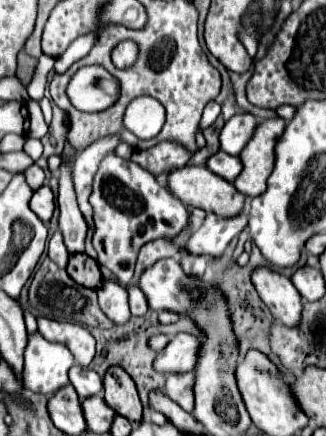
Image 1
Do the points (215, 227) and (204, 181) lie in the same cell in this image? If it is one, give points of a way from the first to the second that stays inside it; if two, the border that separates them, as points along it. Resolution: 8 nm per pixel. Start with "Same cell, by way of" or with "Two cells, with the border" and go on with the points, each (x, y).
Two cells, with the border (206, 213), (213, 213), (217, 216), (220, 216), (221, 218), (232, 218), (241, 215), (244, 211)

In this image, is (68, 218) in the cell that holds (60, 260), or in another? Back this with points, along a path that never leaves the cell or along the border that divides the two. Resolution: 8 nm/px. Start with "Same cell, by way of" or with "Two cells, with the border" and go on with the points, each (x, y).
Two cells, with the border (59, 231), (61, 231), (65, 246), (67, 247), (67, 250), (69, 251), (70, 255)

